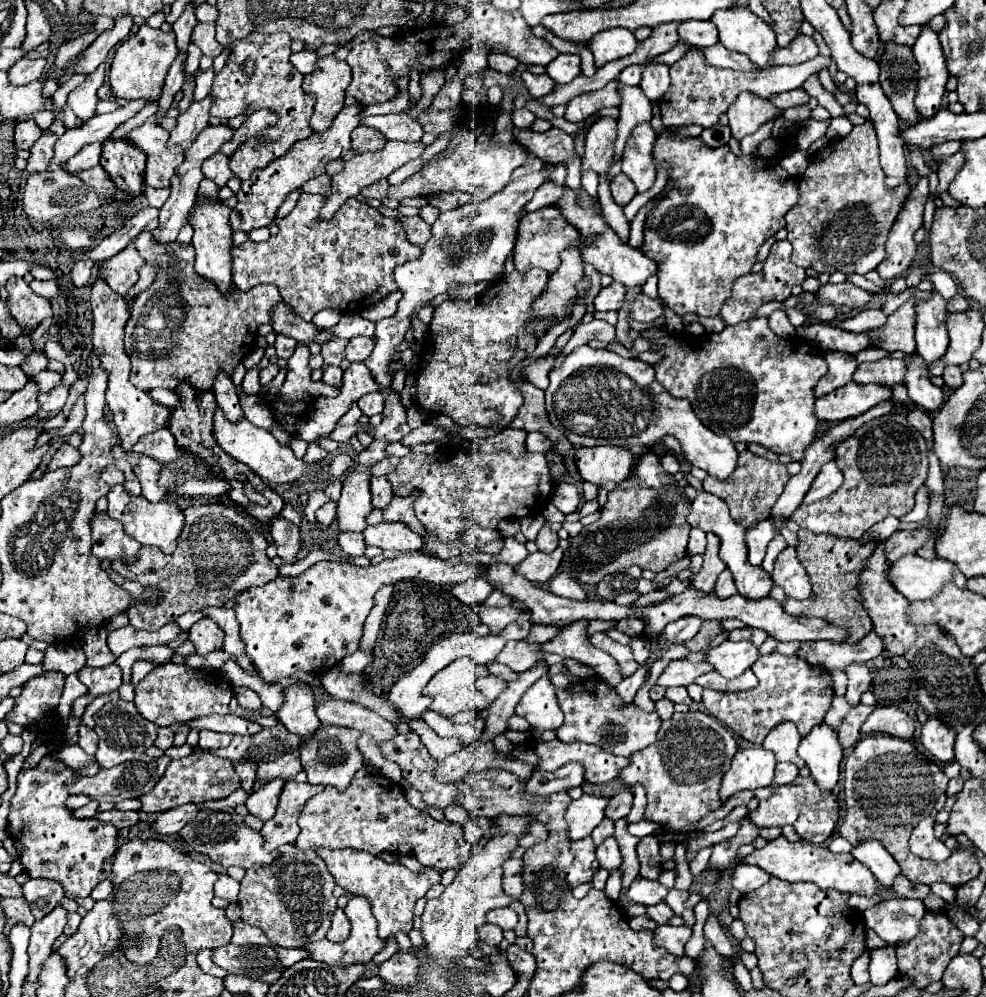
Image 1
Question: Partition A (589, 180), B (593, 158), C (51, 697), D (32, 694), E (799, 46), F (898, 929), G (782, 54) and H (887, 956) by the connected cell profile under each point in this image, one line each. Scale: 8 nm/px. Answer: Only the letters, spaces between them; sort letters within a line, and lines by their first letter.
A
B
C D
E G
F
H

